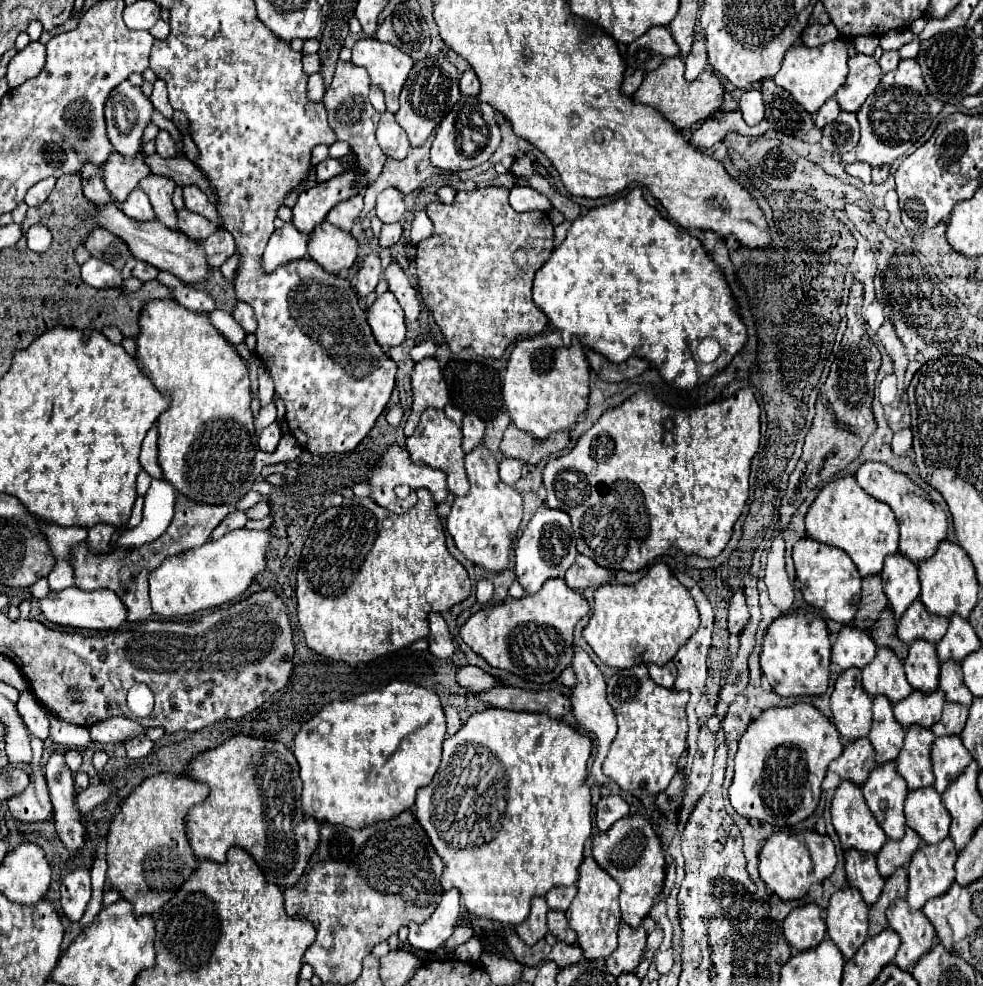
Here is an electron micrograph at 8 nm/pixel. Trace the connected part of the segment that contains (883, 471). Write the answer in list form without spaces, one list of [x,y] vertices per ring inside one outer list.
[[[864,461],[858,471],[856,471],[856,481],[858,485],[870,493],[872,497],[884,501],[890,505],[890,509],[894,511],[898,525],[900,525],[900,553],[910,557],[912,561],[920,563],[924,559],[928,559],[938,543],[946,537],[946,529],[948,529],[948,519],[944,509],[940,509],[938,503],[930,501],[926,497],[926,493],[914,483],[910,481],[908,475],[894,471],[890,465],[886,463],[878,463],[878,461]]]

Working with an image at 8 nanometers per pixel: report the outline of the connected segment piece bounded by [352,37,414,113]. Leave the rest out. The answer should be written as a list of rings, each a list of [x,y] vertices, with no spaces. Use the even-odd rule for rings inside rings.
[[[364,37],[352,49],[352,63],[360,65],[370,75],[370,85],[382,89],[386,111],[398,111],[398,95],[408,79],[414,59],[390,43]]]

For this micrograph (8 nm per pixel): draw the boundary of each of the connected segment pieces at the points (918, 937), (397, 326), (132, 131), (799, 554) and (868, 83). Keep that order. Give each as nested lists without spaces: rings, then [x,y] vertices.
[[[896,899],[888,907],[888,925],[900,935],[902,945],[896,953],[894,963],[902,969],[910,969],[934,941],[934,927],[922,911],[912,913],[904,899]]]
[[[386,291],[368,309],[368,323],[380,347],[398,347],[406,335],[406,317],[396,297]]]
[[[128,81],[120,83],[106,101],[106,127],[114,149],[122,155],[140,153],[140,139],[146,125],[152,121],[154,105]]]
[[[804,537],[794,545],[792,557],[796,567],[796,577],[802,585],[800,589],[806,603],[824,611],[836,623],[842,623],[842,625],[852,623],[858,609],[856,599],[860,597],[860,575],[852,559],[846,553],[842,553],[838,547],[824,545],[810,537]]]
[[[854,55],[848,59],[850,73],[846,81],[840,85],[836,93],[836,101],[842,107],[842,111],[858,111],[860,105],[866,101],[870,93],[878,87],[882,79],[882,71],[878,67],[878,61],[868,55]]]

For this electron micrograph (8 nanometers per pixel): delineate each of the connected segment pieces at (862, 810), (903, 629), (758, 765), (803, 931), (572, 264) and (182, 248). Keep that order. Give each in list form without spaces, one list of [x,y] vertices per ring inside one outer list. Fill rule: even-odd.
[[[842,781],[832,799],[832,825],[844,849],[878,853],[886,843],[886,833],[868,809],[860,785]]]
[[[916,599],[898,621],[898,637],[904,643],[912,643],[914,639],[926,639],[930,643],[938,643],[948,629],[948,619],[930,615],[920,599]]]
[[[814,705],[766,709],[754,719],[738,743],[734,779],[728,789],[730,803],[742,817],[754,817],[776,827],[792,827],[816,809],[828,763],[842,753],[840,733]]]
[[[810,903],[792,909],[784,919],[784,937],[794,949],[812,949],[826,937],[826,923],[820,913],[820,907]]]
[[[632,189],[628,195],[574,219],[564,243],[554,249],[538,271],[532,295],[550,323],[562,331],[566,343],[576,335],[584,347],[596,349],[612,363],[622,363],[628,357],[646,359],[670,387],[680,391],[694,389],[726,369],[748,343],[746,325],[738,313],[738,303],[732,297],[724,271],[704,251],[698,237],[676,229],[676,225],[644,201],[640,189]],[[706,337],[716,339],[722,347],[718,359],[712,363],[702,363],[696,353],[698,343]]]
[[[110,205],[110,207],[98,207],[98,225],[102,225],[108,231],[112,231],[114,235],[126,239],[126,243],[136,259],[150,263],[150,265],[158,267],[160,271],[168,271],[184,283],[196,283],[196,281],[206,279],[208,263],[206,263],[202,245],[186,239],[178,231],[170,231],[168,227],[162,227],[162,223],[158,223],[158,221],[138,223],[138,221],[126,219],[126,215],[116,205]]]

